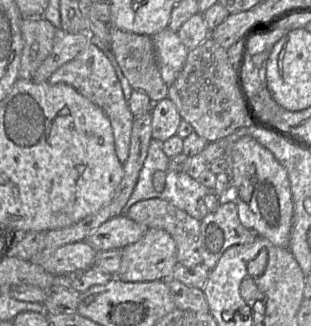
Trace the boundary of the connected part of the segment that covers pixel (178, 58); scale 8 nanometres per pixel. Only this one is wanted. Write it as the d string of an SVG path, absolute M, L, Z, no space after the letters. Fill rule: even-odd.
M165 28L152 36L163 81L169 86L181 71L189 49L182 43L177 32Z

